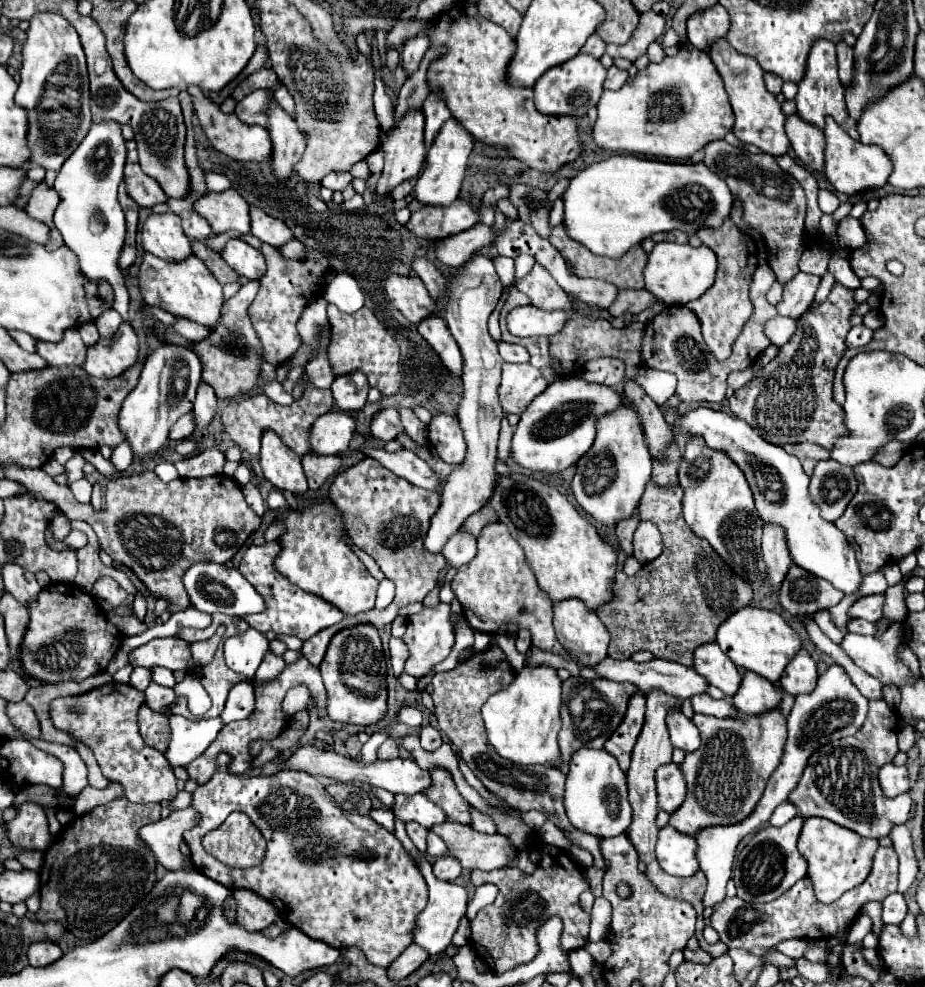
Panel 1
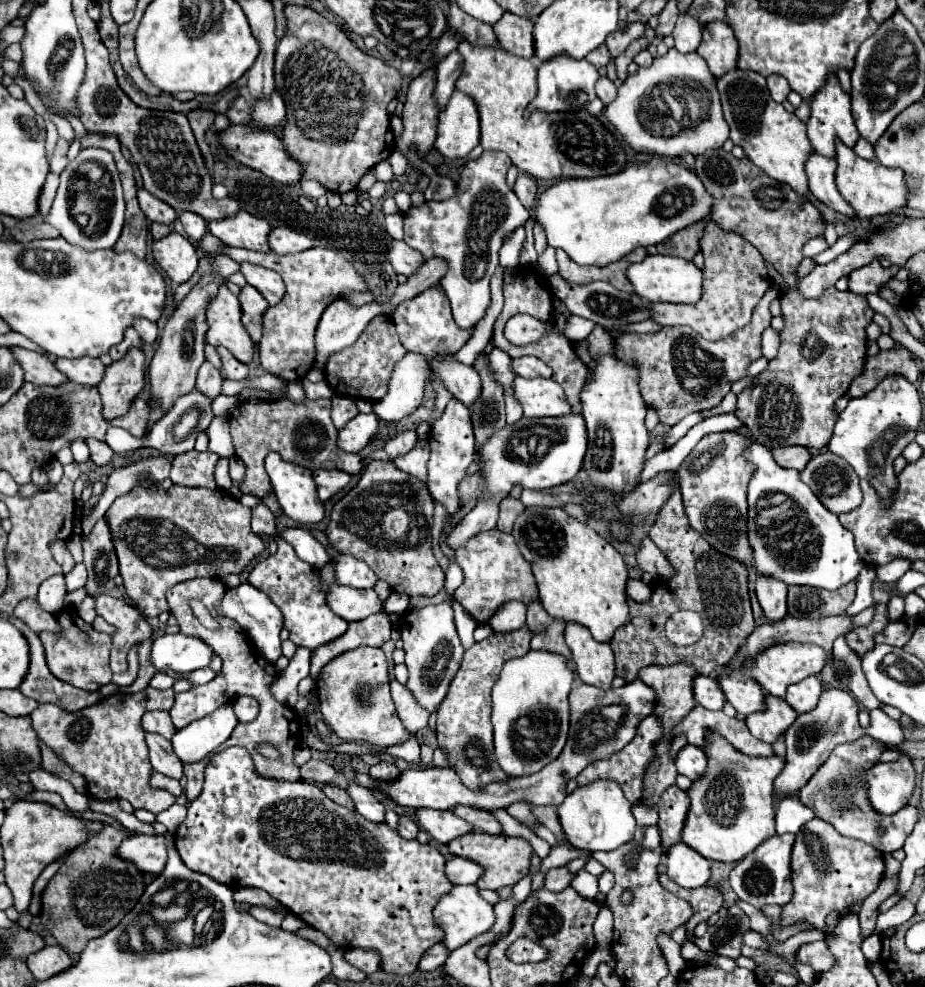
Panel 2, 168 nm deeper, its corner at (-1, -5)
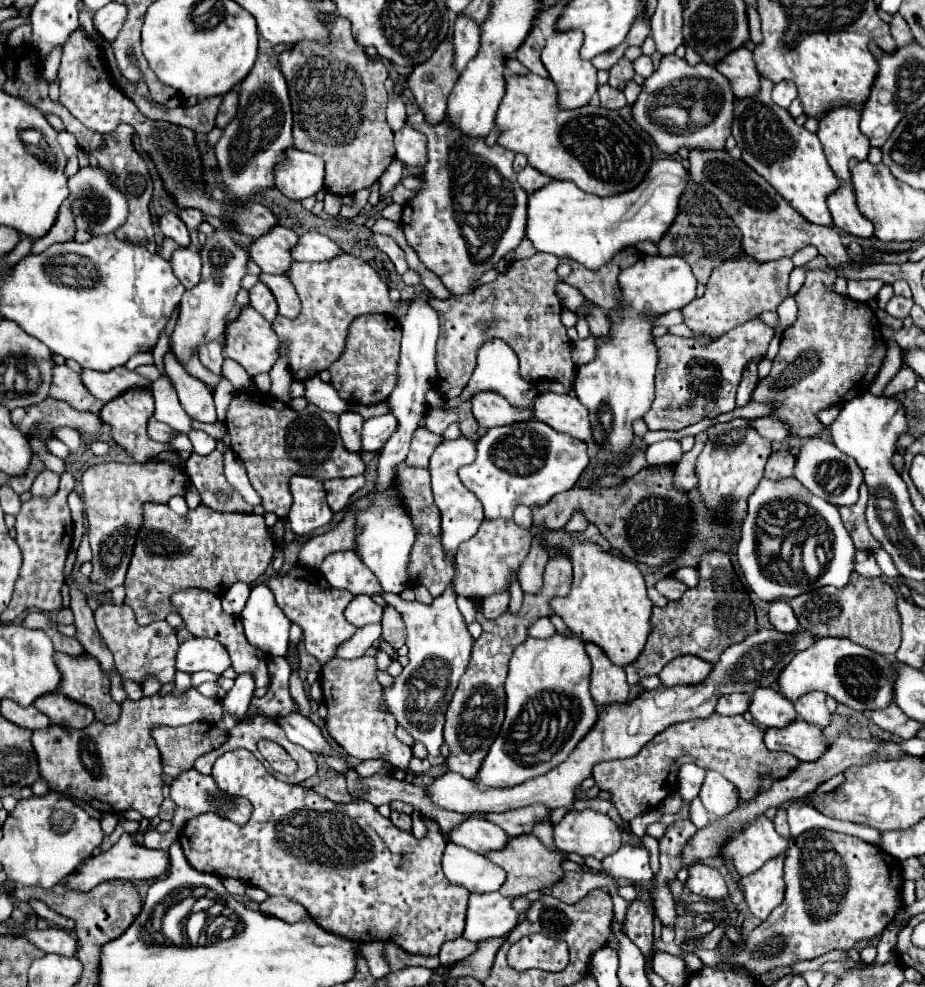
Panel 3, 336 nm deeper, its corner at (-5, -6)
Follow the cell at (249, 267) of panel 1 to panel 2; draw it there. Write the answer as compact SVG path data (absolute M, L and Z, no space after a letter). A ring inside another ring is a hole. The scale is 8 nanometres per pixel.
M241 264L241 272L245 276L245 280L255 286L265 300L275 306L281 302L281 298L285 296L285 284L281 280L279 274L275 274L273 270L267 270L263 266L255 266L255 264Z

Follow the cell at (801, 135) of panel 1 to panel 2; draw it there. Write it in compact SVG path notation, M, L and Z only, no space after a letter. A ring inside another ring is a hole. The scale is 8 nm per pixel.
M813 152L805 170L807 170L807 178L809 178L809 188L819 202L823 202L825 206L833 208L835 212L839 212L847 218L857 218L855 210L843 200L843 196L839 194L839 190L835 186L835 170L837 170L835 160L823 158L821 154Z

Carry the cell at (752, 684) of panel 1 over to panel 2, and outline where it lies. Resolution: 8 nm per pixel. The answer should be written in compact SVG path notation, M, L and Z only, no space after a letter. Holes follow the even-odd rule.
M767 696L767 710L763 714L751 714L745 718L751 734L767 744L773 744L777 738L781 738L795 720L795 710L791 710L783 698L771 696Z

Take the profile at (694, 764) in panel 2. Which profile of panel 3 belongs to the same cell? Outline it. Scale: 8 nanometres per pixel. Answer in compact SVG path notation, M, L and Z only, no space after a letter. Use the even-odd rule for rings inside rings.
M705 769L705 781L701 785L701 803L713 817L725 817L739 805L739 793L737 787L727 781L717 771Z

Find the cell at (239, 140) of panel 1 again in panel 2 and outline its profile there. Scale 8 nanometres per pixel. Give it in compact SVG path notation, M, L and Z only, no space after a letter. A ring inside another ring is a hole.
M229 126L225 132L219 132L219 140L235 160L239 160L241 164L245 164L253 170L263 172L273 182L279 182L285 186L295 186L303 178L303 164L299 160L291 158L291 154L285 150L281 138L275 136L273 132L255 130L249 126Z

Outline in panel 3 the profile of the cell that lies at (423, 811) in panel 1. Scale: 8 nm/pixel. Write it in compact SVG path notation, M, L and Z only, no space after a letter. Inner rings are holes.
M469 817L463 823L459 823L459 827L451 829L449 841L483 855L487 851L505 847L507 835L497 825L493 825L481 817Z

